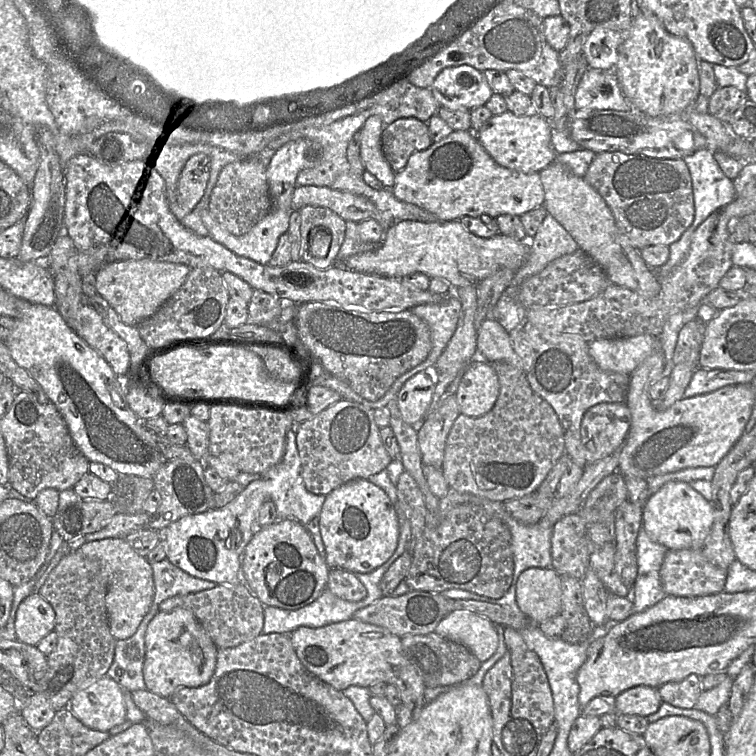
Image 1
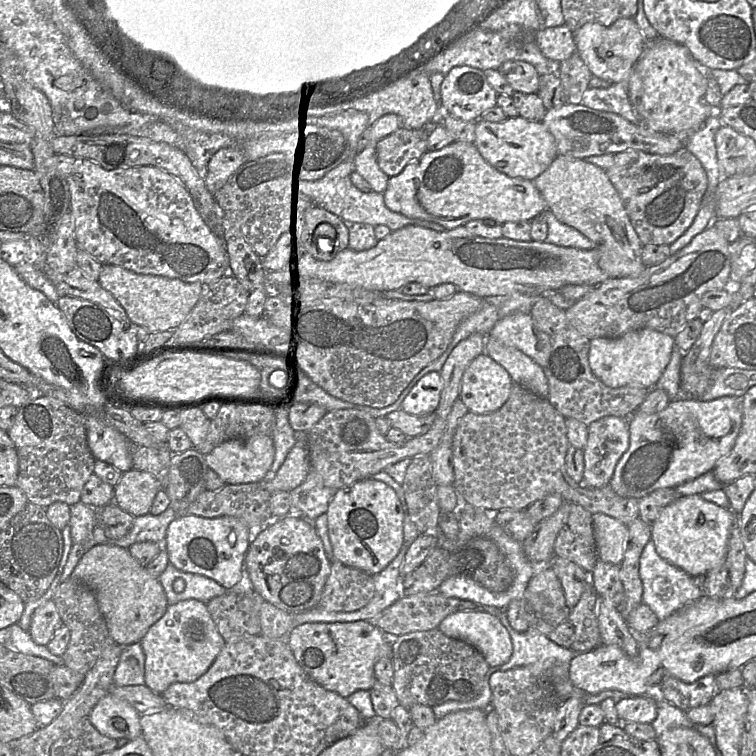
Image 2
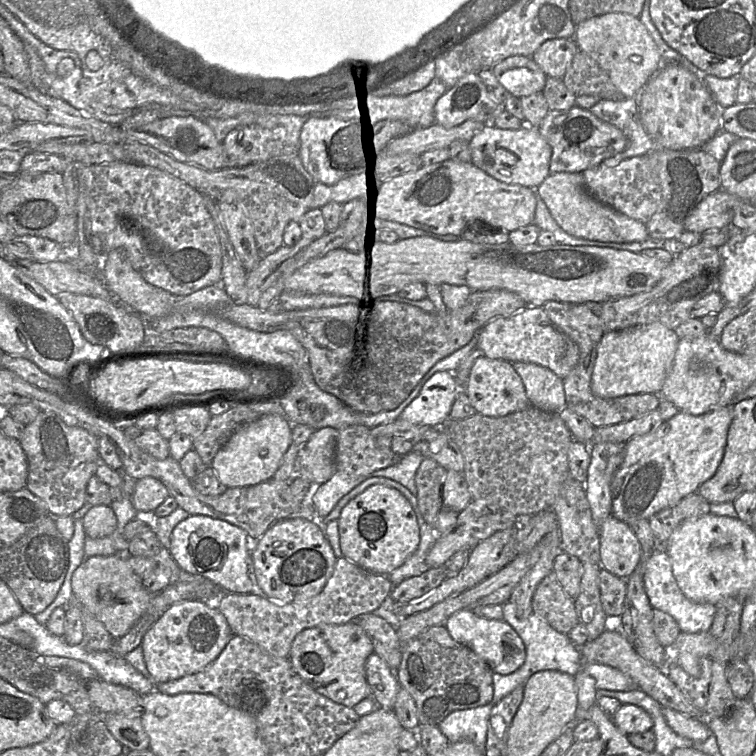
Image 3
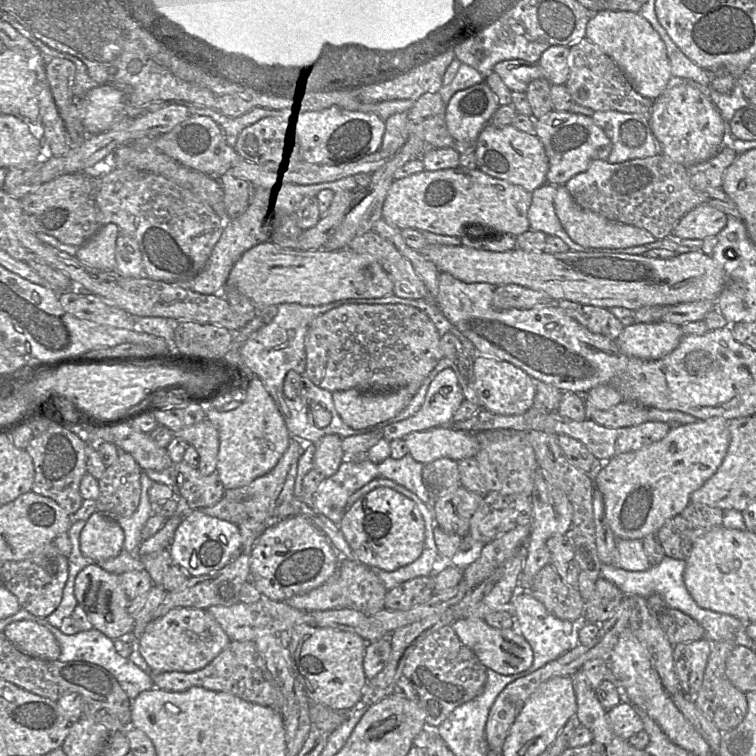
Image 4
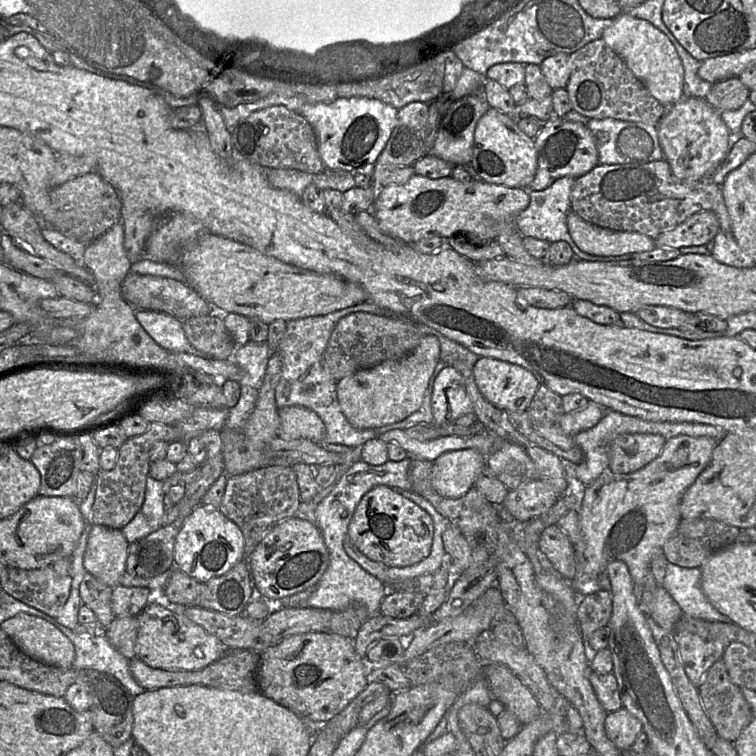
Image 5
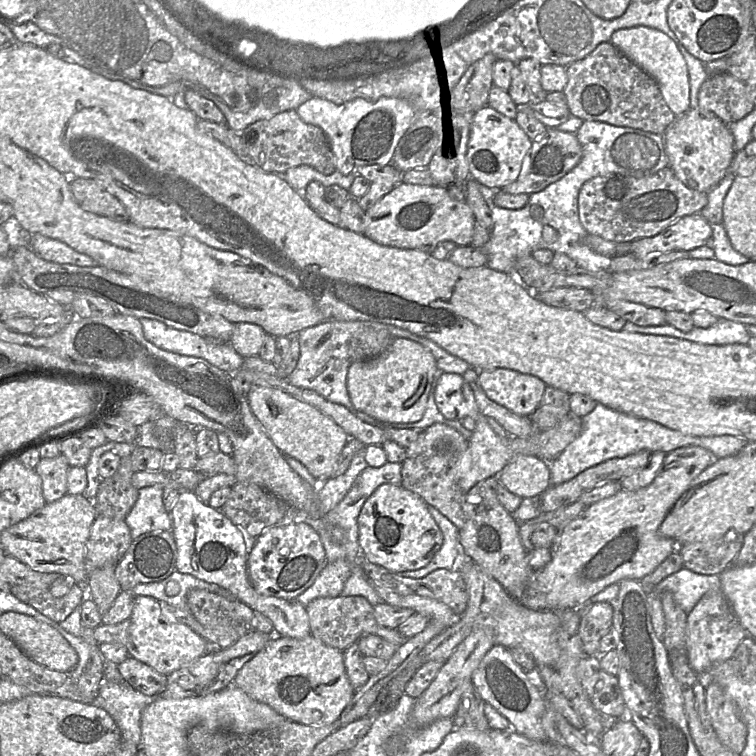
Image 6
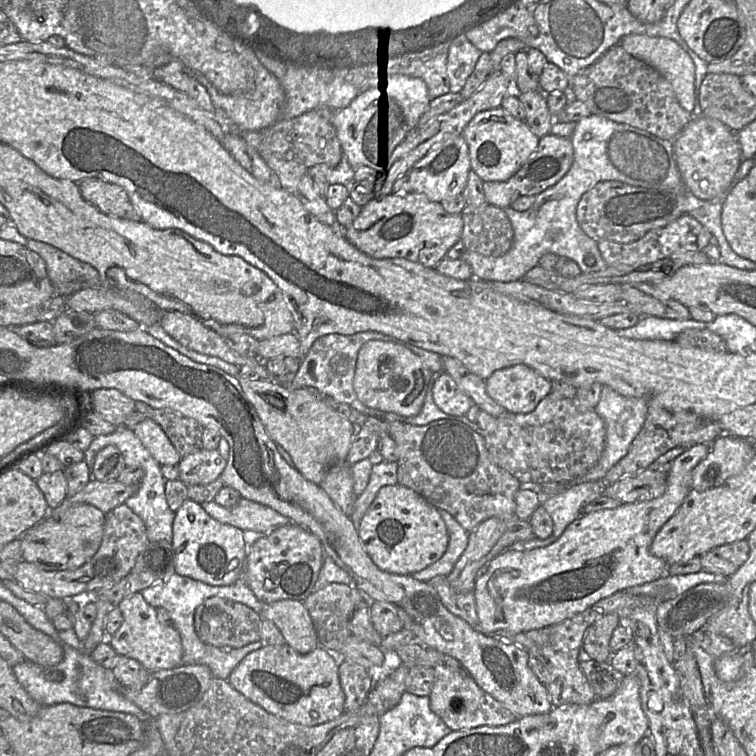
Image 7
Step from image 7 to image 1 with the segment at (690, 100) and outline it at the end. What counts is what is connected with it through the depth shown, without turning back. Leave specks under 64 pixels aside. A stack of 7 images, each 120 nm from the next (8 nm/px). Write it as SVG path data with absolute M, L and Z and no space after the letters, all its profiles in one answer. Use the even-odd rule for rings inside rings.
M594 29L583 44L589 68L613 71L625 33L611 29Z

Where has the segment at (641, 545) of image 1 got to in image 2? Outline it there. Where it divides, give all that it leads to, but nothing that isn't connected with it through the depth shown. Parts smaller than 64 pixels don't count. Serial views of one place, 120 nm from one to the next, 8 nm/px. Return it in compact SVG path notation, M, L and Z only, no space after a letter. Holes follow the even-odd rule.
M652 540L642 550L639 573L643 586L642 603L647 605L659 620L666 619L685 605L700 599L704 594L698 578L691 577L659 556Z

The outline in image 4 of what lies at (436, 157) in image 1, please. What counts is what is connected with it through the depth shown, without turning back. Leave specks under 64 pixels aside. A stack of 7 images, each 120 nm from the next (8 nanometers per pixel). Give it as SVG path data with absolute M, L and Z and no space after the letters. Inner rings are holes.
M479 169L423 170L393 181L383 204L382 219L399 230L415 229L451 237L460 238L468 232L468 228L483 230L491 235L508 234L516 237L530 229L528 210L531 202L531 192L505 180L491 177Z

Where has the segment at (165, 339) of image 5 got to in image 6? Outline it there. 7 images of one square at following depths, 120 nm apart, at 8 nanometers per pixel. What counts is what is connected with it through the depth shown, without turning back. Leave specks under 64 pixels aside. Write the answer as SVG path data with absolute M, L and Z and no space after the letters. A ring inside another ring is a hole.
M140 318L139 321L146 340L163 350L203 358L227 373L235 373L243 366L244 357L229 342L177 330L154 319Z

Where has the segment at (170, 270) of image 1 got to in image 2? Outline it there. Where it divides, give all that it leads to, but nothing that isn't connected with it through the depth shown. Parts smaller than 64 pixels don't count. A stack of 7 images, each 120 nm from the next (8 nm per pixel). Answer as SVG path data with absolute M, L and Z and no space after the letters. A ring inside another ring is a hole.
M111 264L102 266L98 283L123 307L132 323L150 332L174 330L190 313L202 294L199 282L184 282L163 276L137 274Z

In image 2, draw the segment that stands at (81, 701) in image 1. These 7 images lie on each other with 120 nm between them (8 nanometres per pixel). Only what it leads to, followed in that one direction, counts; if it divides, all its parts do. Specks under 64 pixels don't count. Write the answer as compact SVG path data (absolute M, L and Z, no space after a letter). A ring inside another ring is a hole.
M107 693L94 706L88 719L102 735L130 741L142 734L140 717L129 703Z

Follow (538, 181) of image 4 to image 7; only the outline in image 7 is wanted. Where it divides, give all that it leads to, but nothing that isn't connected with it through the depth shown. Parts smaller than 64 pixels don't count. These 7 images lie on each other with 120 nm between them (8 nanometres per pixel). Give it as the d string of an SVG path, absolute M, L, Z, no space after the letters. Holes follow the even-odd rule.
M502 107L486 110L478 113L465 127L463 136L469 147L469 155L471 161L471 169L484 182L509 180L529 158L537 150L540 138L538 138L529 128L529 126L521 120L516 119Z

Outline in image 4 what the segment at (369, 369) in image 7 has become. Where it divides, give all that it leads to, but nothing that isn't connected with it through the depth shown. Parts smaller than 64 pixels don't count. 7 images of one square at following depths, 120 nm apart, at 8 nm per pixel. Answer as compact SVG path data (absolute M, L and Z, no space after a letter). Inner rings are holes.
M402 388L387 392L365 392L358 389L333 392L333 402L342 420L354 429L375 426L398 415L413 394Z

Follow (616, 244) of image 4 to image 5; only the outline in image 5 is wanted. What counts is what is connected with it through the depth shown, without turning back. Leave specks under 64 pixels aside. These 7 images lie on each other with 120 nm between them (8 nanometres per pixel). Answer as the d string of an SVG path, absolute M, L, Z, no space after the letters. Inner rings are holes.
M572 210L567 215L567 228L578 248L591 255L619 256L655 248L654 239L644 234L602 228L586 222Z

